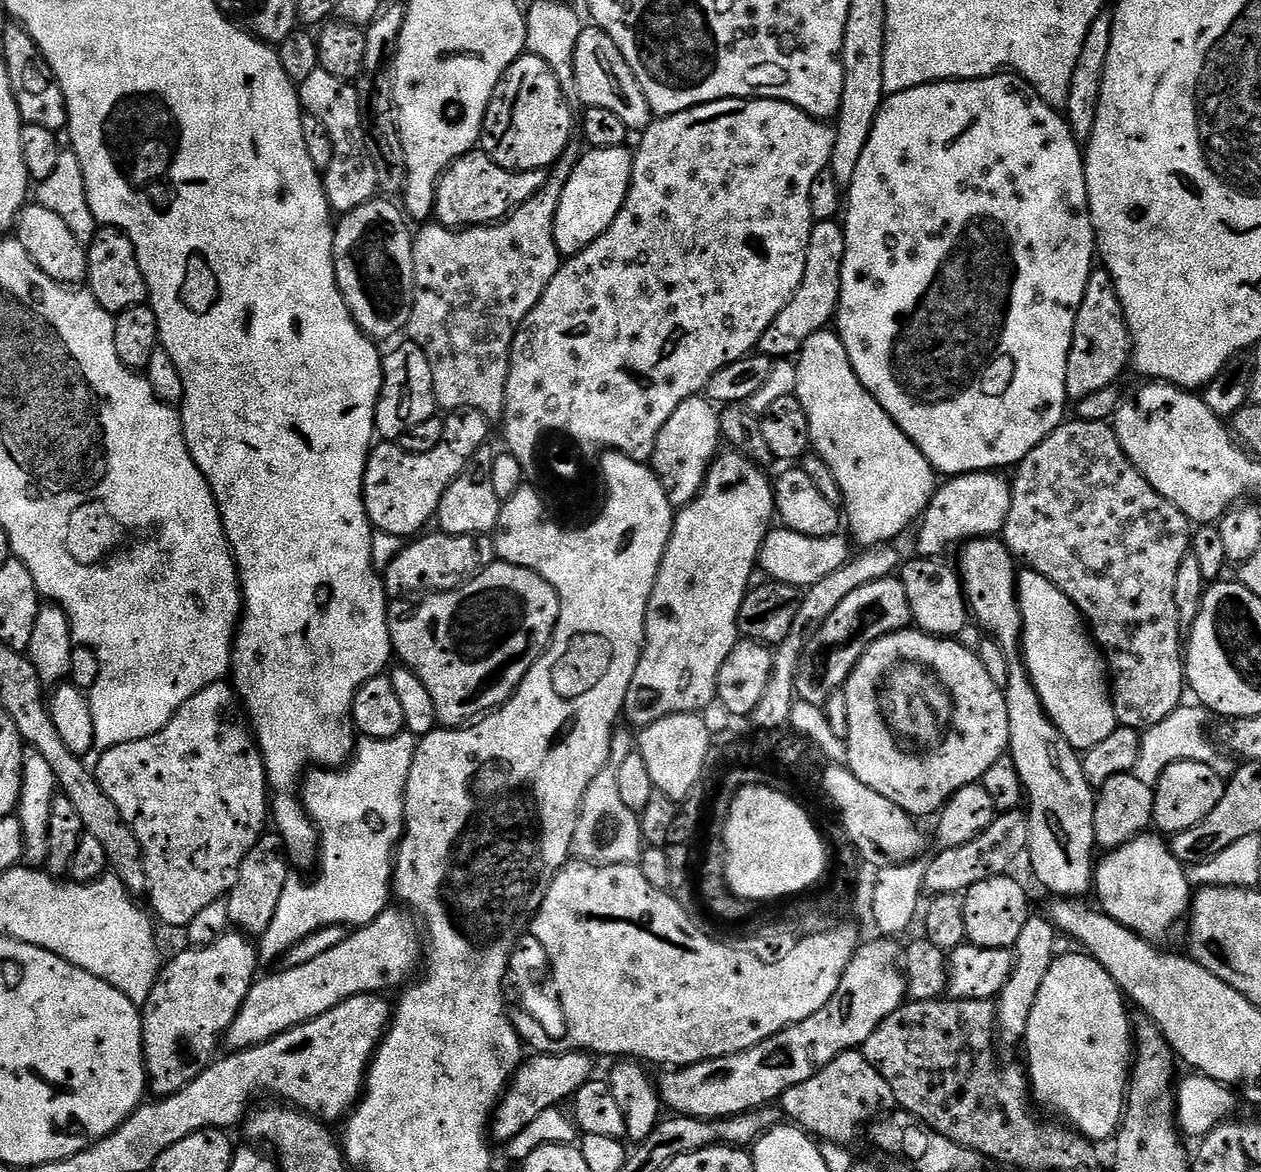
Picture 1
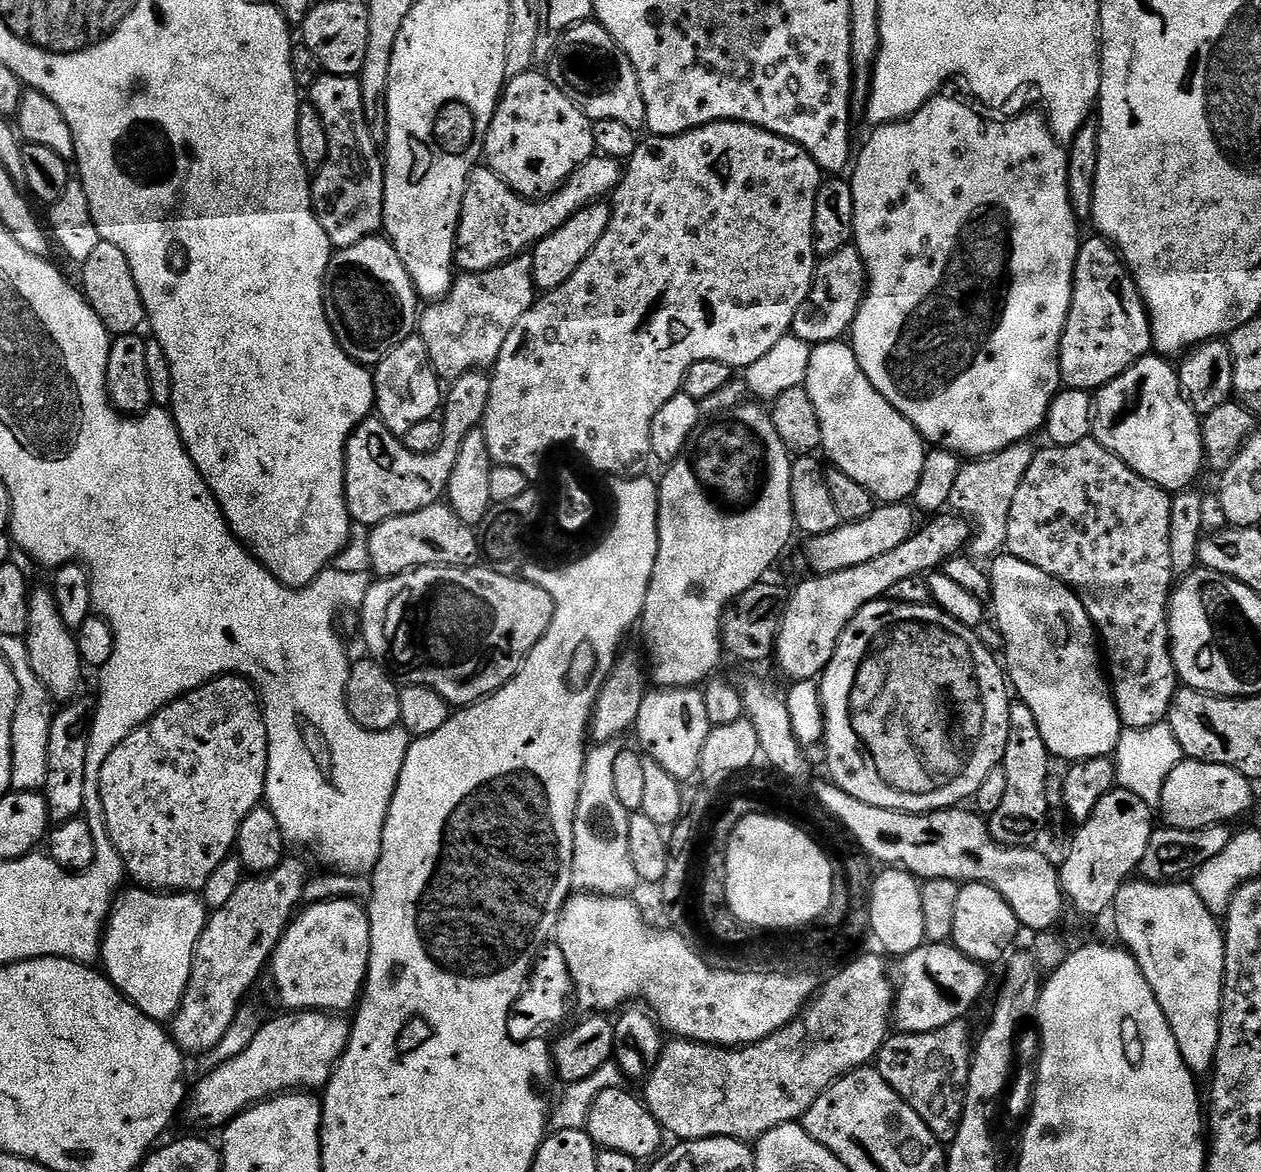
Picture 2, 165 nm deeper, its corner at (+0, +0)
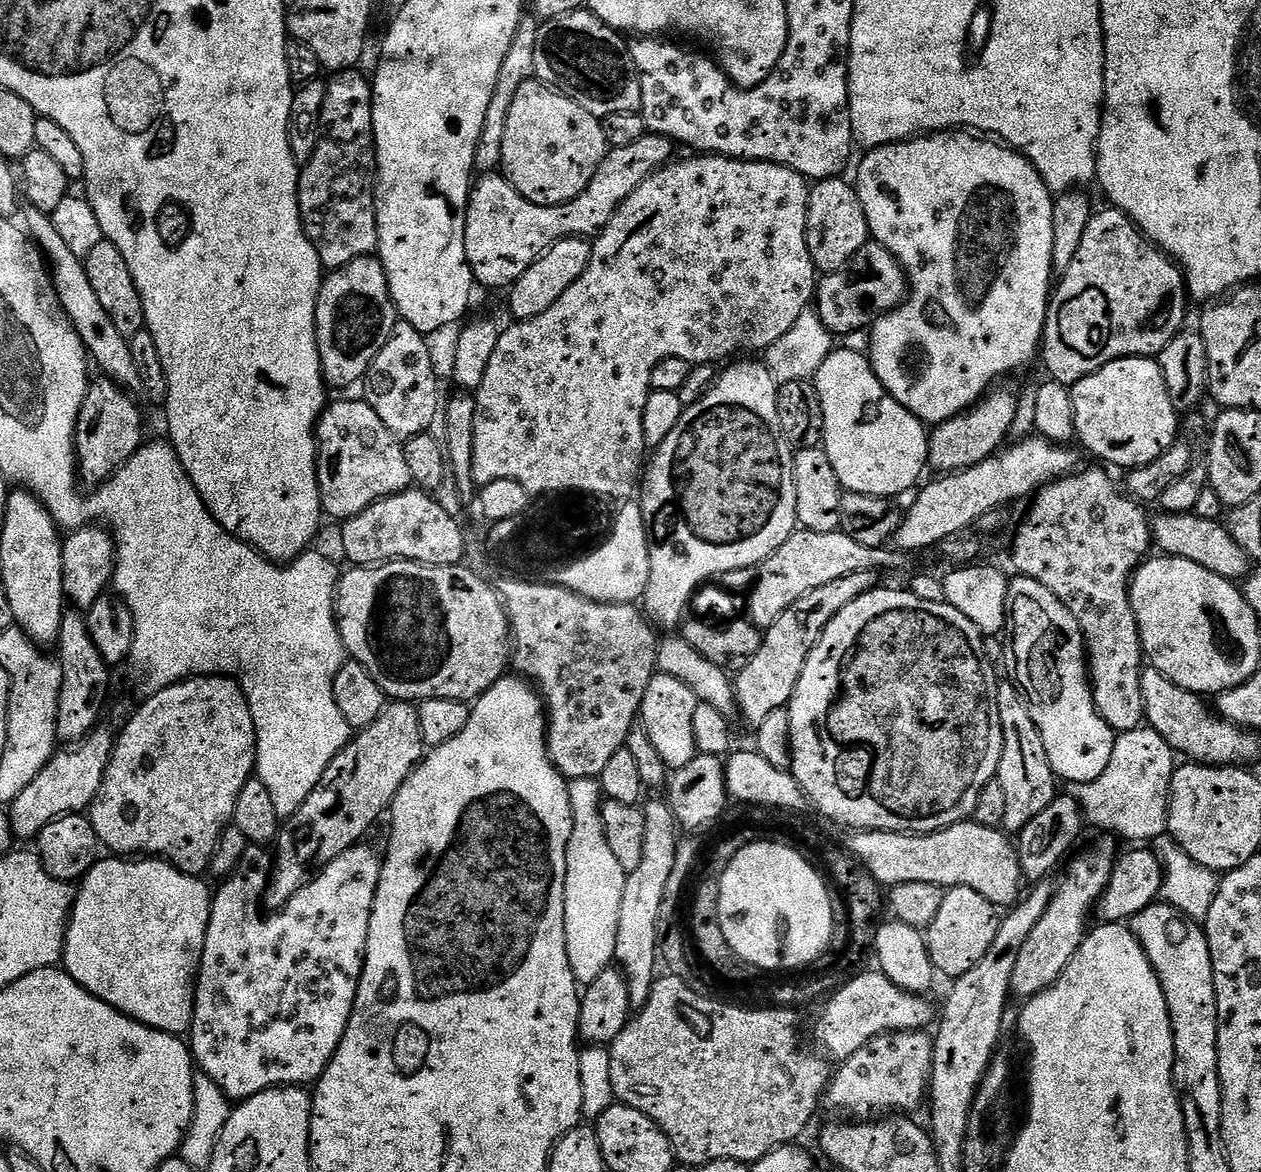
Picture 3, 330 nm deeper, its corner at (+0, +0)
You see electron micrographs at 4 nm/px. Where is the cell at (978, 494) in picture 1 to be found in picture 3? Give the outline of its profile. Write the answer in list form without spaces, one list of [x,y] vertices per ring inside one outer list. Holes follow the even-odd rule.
[[[851,572],[846,578],[837,578],[835,582],[826,582],[826,586],[818,586],[818,590],[810,590],[810,594],[802,594],[798,602],[794,602],[763,633],[758,650],[748,660],[748,665],[735,673],[736,707],[739,715],[749,726],[760,724],[766,714],[779,708],[787,708],[792,700],[798,678],[802,674],[802,666],[806,666],[806,658],[816,645],[817,638],[824,633],[825,626],[837,616],[843,608],[850,606],[854,598],[872,591],[877,587],[877,573]]]

